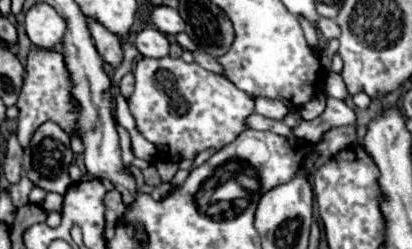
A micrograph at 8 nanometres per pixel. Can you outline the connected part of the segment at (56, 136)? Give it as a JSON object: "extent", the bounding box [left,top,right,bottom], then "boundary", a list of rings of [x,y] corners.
{"extent":[21,122,73,194],"boundary":[[[45,122],[37,128],[37,132],[33,134],[29,146],[23,150],[21,156],[23,174],[33,182],[33,186],[39,186],[45,192],[55,192],[55,194],[65,194],[67,188],[73,184],[69,176],[71,162],[73,162],[73,150],[69,146],[69,136],[53,122]]]}

